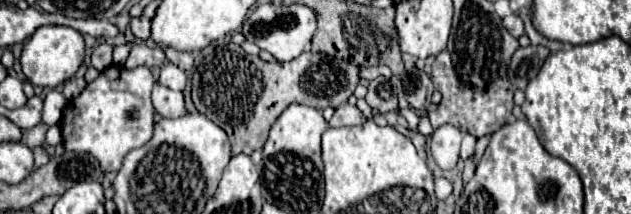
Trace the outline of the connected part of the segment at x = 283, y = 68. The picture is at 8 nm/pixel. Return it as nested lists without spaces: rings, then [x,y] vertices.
[[[217,40],[193,74],[193,104],[227,132],[233,154],[253,154],[263,148],[271,126],[289,104],[305,104],[317,110],[345,104],[361,80],[359,70],[357,64],[341,64],[317,52],[303,52],[291,62],[263,62],[259,56],[243,52],[239,44]]]

